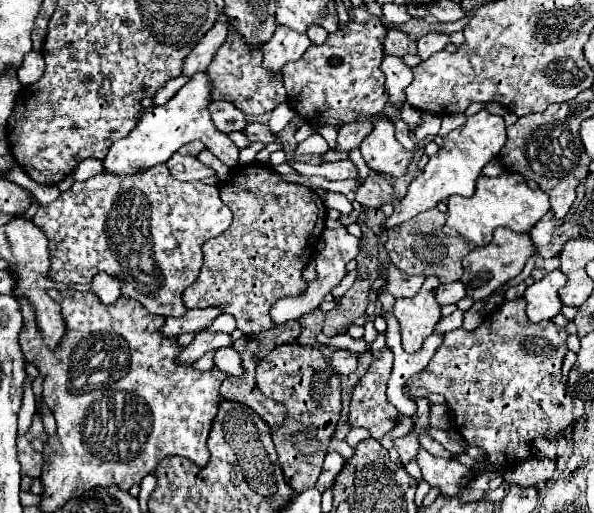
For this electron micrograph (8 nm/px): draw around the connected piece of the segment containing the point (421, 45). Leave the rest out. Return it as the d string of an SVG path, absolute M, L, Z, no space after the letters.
M430 32L426 36L422 36L418 40L418 58L424 62L428 60L434 52L440 52L444 50L444 46L450 42L448 34L436 34L436 32Z

